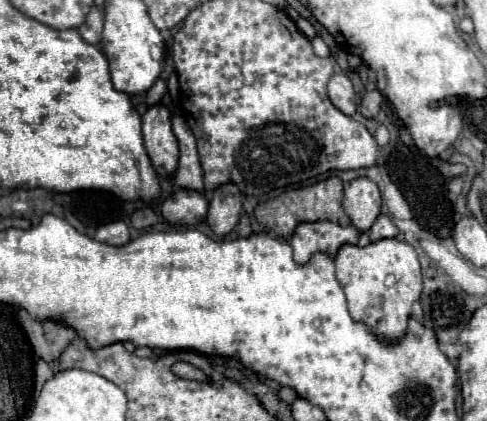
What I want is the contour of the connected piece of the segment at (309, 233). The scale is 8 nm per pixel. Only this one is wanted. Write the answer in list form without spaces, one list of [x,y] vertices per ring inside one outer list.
[[[313,221],[313,223],[299,223],[289,243],[293,247],[295,261],[307,263],[309,257],[317,251],[323,251],[335,257],[341,245],[345,243],[355,245],[357,237],[359,237],[359,231],[353,225],[343,227],[331,221]]]

